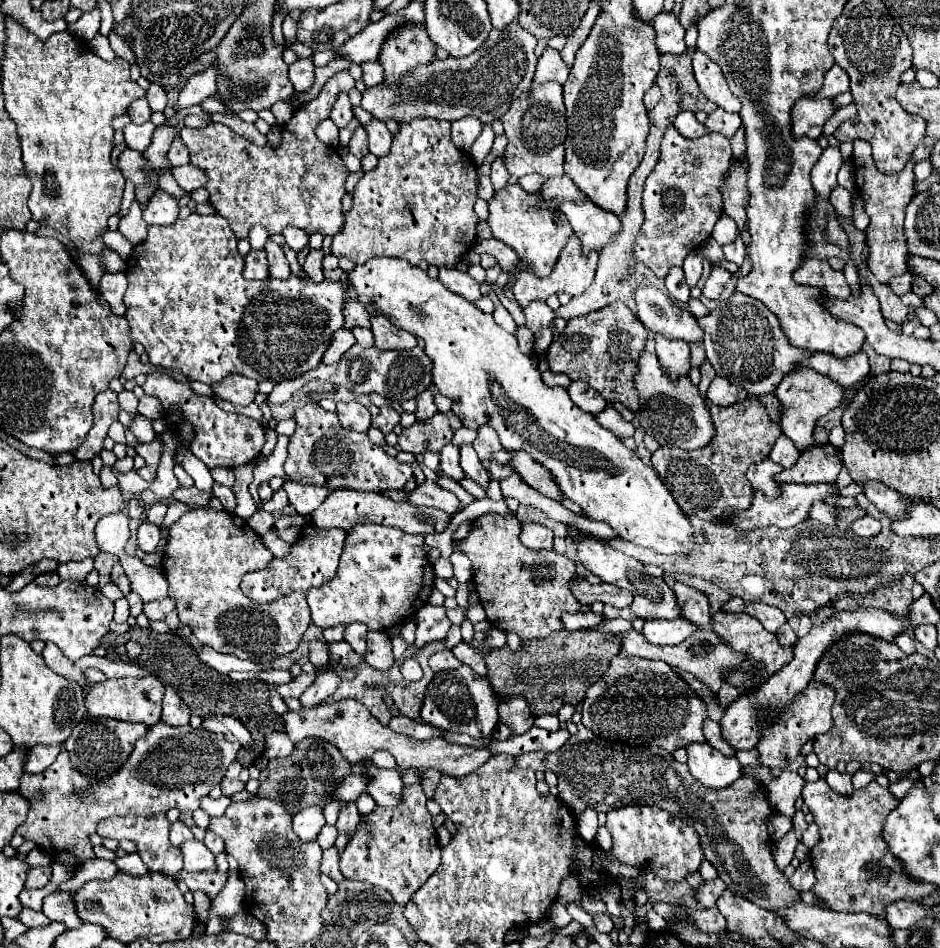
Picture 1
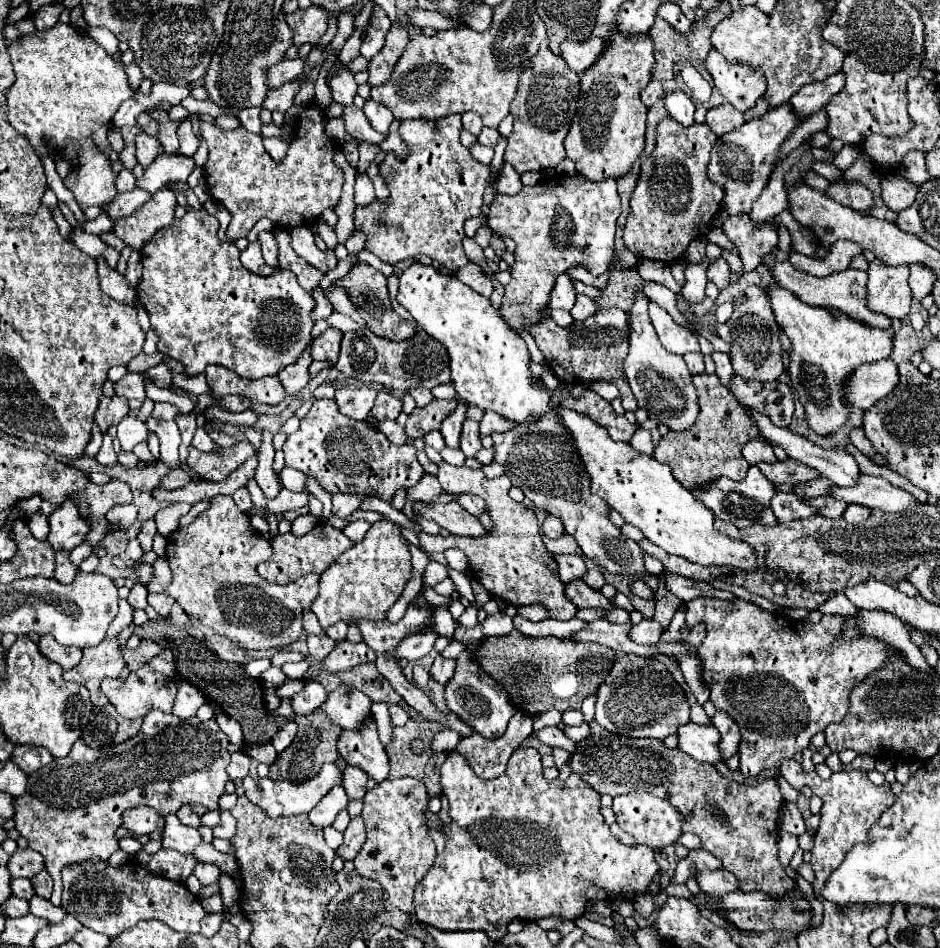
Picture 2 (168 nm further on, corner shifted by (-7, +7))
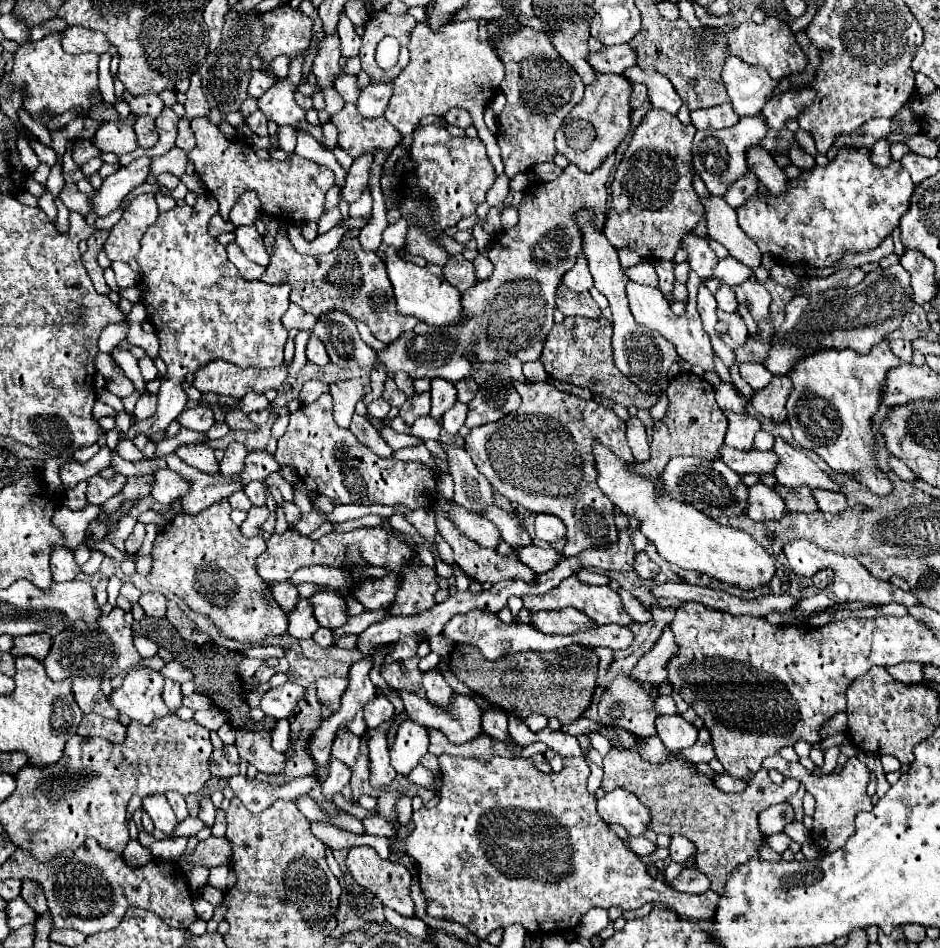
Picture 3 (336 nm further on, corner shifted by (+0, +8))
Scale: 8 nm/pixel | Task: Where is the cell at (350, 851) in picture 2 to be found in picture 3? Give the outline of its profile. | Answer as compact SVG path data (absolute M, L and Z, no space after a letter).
M379 815L363 819L363 825L365 825L365 833L381 835L381 837L397 837L397 827Z

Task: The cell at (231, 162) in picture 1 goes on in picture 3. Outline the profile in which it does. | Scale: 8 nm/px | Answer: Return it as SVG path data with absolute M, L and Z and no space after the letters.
M205 117L191 119L191 129L197 137L197 145L187 157L193 163L195 173L201 177L207 193L219 201L221 217L225 221L229 221L233 203L245 191L255 191L261 199L261 211L275 217L279 223L291 223L291 219L295 223L319 221L325 213L325 193L335 181L331 169L299 155L293 155L293 159L283 163L275 159L259 159L243 137L227 139L219 127Z

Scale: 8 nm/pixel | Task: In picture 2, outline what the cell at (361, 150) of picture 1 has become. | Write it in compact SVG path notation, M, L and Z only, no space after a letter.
M360 142L360 160L358 160L358 172L364 172L370 162L374 160L374 156L378 154L378 144L370 144L370 142Z

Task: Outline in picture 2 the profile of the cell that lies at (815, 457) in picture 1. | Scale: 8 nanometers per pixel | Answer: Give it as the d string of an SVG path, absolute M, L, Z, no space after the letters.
M788 458L786 462L774 462L774 464L758 464L760 470L764 472L764 476L768 476L768 480L772 480L774 484L802 484L802 482L810 482L820 478L820 472L816 468L810 468L808 464L802 464L798 460Z

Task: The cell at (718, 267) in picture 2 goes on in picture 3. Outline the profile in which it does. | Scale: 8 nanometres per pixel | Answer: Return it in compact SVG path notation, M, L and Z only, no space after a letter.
M685 233L681 237L681 249L685 249L691 269L701 279L707 279L719 261L717 255L713 253L713 249L709 247L709 241L705 237L695 235L695 233Z

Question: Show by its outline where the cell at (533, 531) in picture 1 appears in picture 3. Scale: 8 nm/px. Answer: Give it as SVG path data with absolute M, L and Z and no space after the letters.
M537 515L535 517L535 531L537 531L537 537L547 541L547 543L555 543L559 539L565 537L565 523L561 519L557 519L555 515Z

